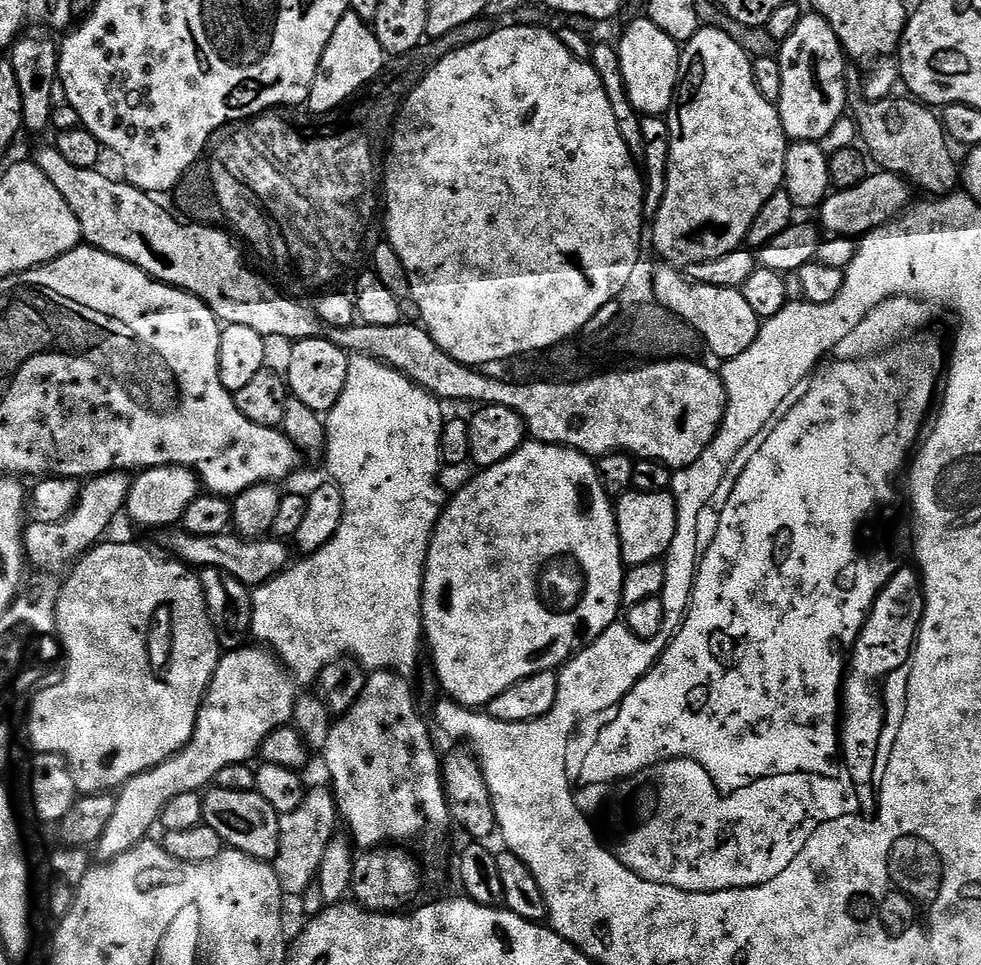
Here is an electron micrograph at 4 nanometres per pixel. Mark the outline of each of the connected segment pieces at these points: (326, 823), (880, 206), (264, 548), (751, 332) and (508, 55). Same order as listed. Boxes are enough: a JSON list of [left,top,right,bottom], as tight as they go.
[[270,787,338,897],[818,171,910,238],[172,534,289,589],[652,266,761,362],[382,27,646,366]]

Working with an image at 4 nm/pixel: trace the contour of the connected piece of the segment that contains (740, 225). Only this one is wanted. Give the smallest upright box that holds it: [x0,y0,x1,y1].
[650,26,789,266]

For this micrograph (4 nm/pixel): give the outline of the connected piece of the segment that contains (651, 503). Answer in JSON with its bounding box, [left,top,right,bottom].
[614,490,682,568]

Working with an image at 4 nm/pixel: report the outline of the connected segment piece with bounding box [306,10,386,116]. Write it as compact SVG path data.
M349 10L338 22L326 50L322 54L322 62L318 66L318 74L314 78L314 86L306 101L306 108L324 116L335 108L343 109L355 97L384 71L386 53L378 42L373 25L367 20L358 18L358 14Z

